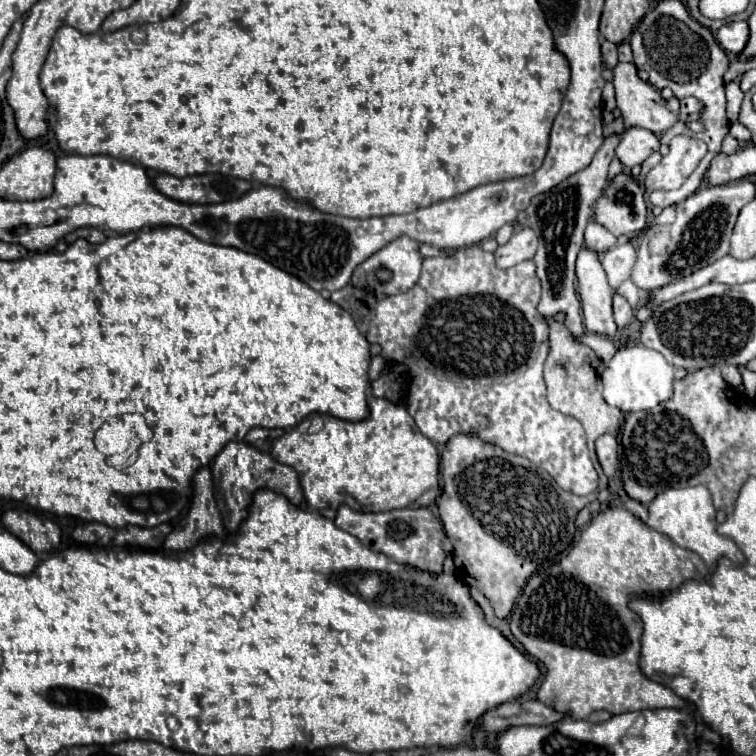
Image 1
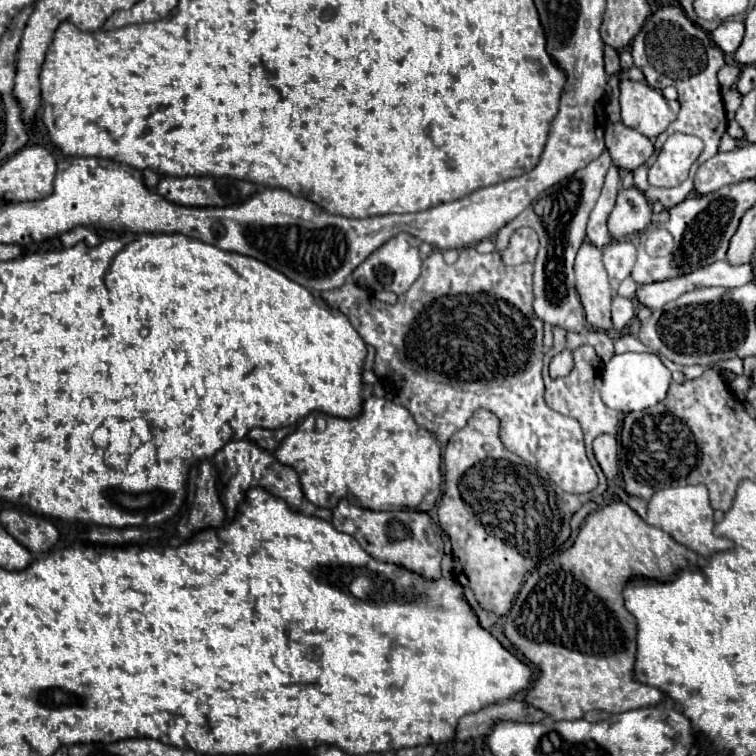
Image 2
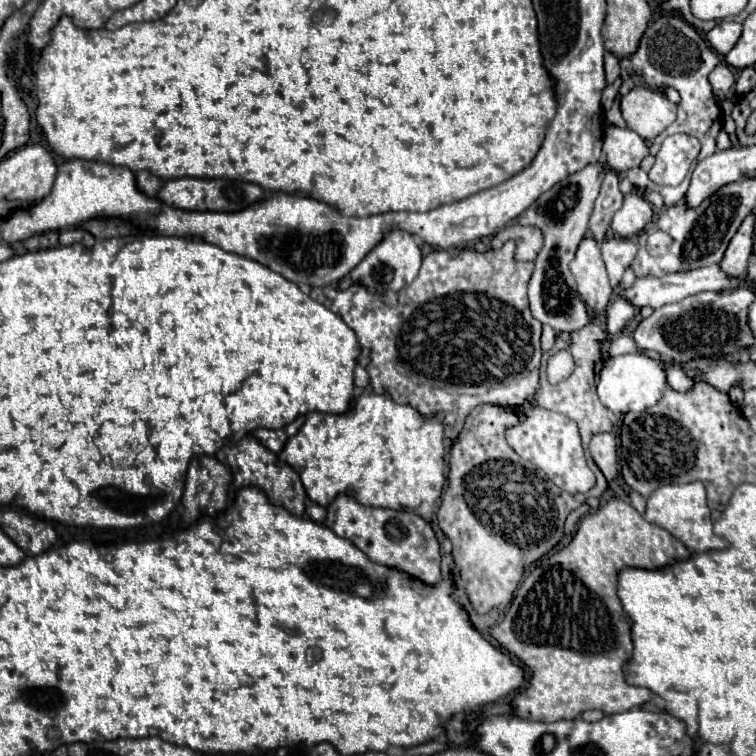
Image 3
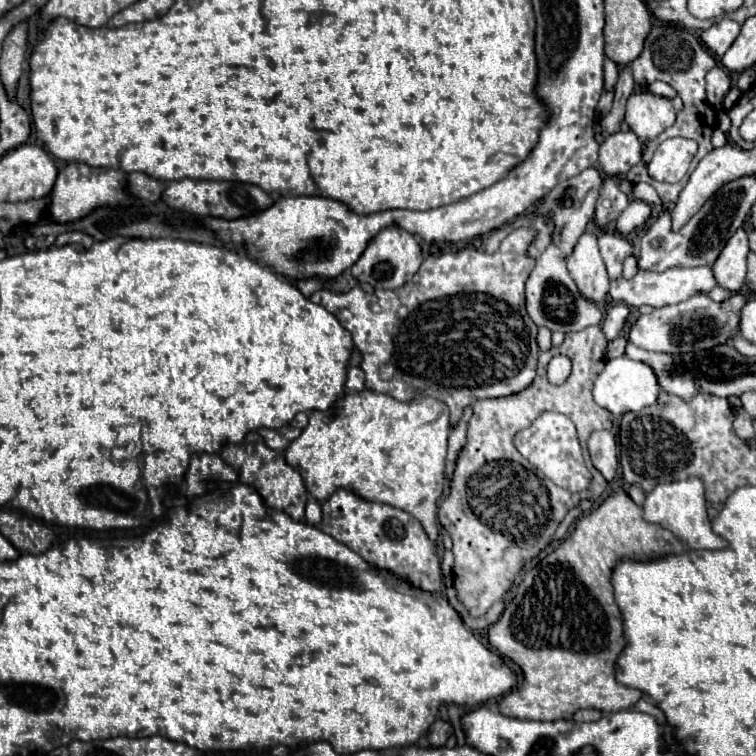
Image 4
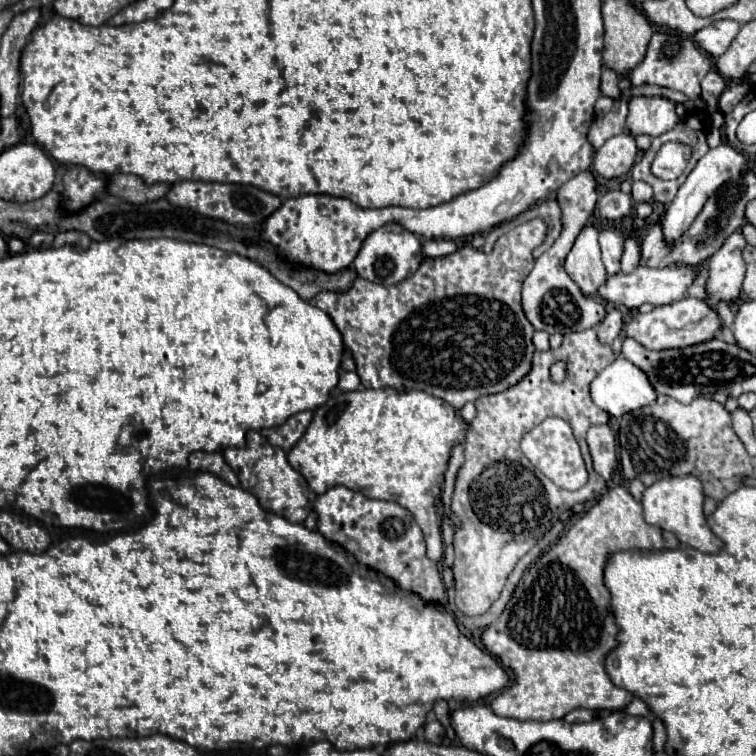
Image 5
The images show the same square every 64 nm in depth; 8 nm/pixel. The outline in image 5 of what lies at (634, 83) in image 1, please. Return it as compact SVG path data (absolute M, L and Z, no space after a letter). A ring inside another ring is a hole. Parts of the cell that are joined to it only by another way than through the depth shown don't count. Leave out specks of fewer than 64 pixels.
M638 96L630 100L630 112L626 118L626 126L632 134L648 134L660 136L672 130L678 124L676 102L662 98L662 96Z

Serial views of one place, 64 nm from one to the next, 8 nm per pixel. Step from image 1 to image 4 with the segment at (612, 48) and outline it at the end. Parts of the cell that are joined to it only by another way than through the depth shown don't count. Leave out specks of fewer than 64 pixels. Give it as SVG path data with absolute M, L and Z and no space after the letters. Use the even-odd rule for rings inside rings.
M612 60L604 62L604 88L612 90L618 80L618 66Z

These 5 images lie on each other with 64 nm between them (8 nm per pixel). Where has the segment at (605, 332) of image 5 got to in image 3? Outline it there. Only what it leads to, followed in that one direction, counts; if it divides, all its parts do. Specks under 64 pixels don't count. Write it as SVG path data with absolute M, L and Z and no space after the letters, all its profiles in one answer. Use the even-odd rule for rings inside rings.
M614 298L606 310L606 330L608 334L616 334L620 332L626 322L634 316L634 306L628 304L628 300L624 298Z

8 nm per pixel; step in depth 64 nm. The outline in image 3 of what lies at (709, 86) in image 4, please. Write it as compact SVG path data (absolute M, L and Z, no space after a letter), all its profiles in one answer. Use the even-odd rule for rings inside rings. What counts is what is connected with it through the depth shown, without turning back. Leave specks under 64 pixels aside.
M724 62L718 64L718 66L710 72L708 80L710 80L710 84L712 84L714 100L716 100L718 104L720 104L722 100L726 100L726 98L732 94L732 86L734 86L734 82L736 82L734 72L732 72L730 66L724 64Z

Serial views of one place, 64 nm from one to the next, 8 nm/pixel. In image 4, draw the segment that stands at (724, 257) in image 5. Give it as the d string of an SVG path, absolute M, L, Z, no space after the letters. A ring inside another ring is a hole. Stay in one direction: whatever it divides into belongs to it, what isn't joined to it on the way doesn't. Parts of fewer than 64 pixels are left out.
M740 228L724 246L716 262L712 264L712 272L716 276L716 284L736 294L744 286L746 278L746 256L748 256L748 236L746 230Z

